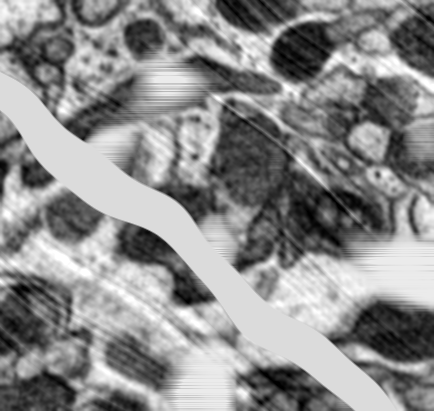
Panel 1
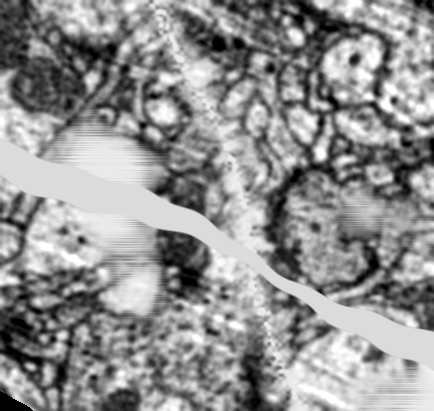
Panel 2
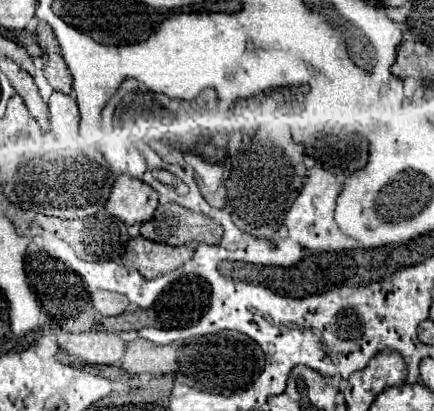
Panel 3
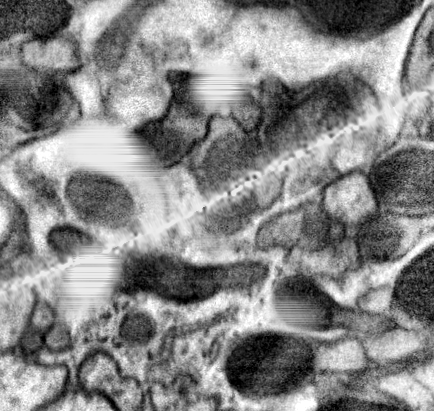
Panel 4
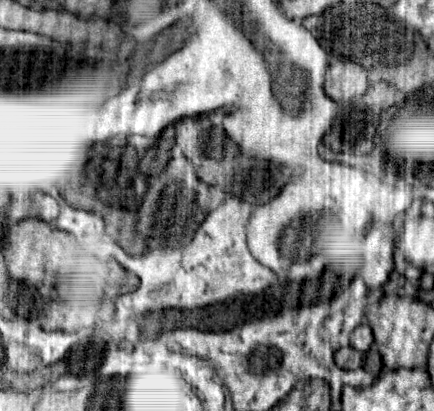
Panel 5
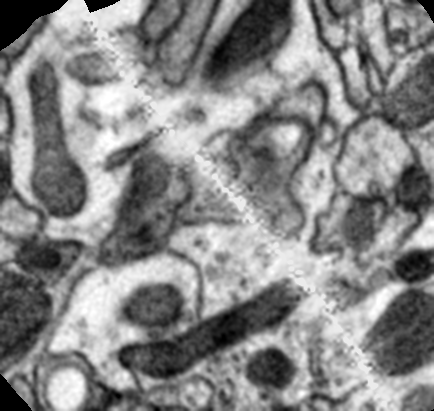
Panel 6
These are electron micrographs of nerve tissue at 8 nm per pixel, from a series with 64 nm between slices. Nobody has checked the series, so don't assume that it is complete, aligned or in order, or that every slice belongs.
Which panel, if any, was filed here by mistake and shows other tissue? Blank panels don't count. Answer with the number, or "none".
2

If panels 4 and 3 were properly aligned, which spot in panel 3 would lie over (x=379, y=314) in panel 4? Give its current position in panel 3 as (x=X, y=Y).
(x=105, y=318)

